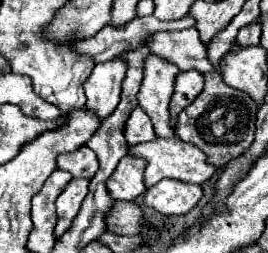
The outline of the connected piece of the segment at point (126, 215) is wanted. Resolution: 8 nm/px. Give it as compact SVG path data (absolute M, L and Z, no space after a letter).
M115 201L111 215L107 215L109 231L115 235L137 235L139 233L139 219L143 213L131 201Z

